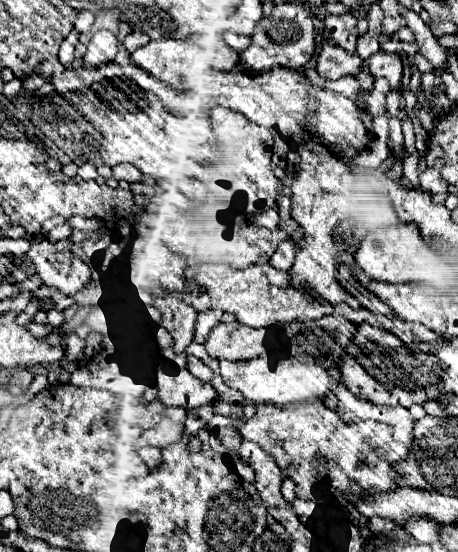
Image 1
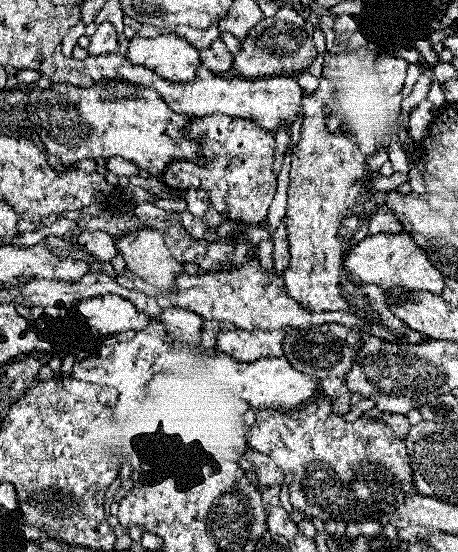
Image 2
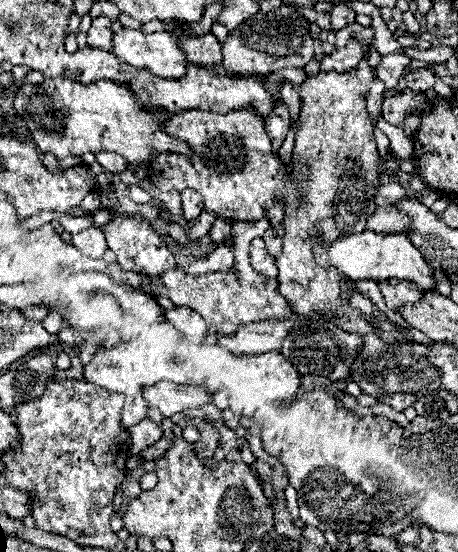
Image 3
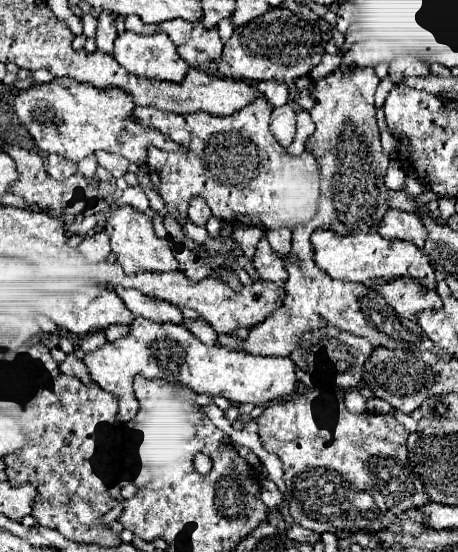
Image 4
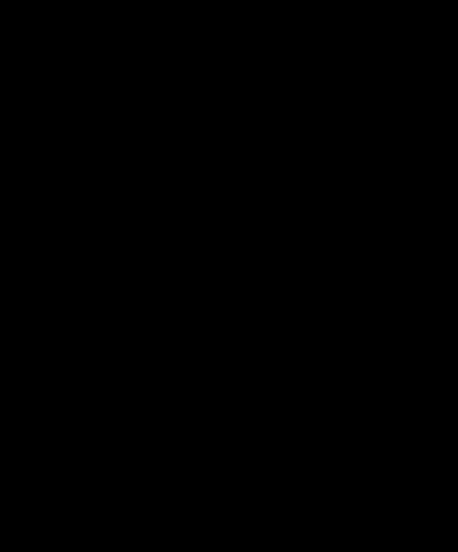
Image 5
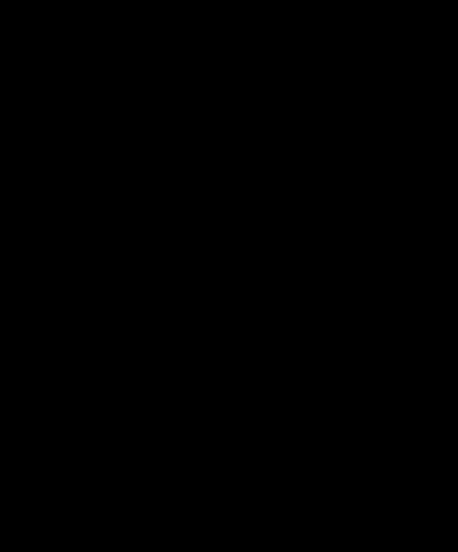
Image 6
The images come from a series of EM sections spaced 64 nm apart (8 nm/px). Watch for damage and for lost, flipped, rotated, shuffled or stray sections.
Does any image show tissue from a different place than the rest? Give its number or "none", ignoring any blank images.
none

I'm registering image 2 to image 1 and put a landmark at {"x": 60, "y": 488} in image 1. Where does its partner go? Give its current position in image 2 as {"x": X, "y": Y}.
{"x": 61, "y": 482}

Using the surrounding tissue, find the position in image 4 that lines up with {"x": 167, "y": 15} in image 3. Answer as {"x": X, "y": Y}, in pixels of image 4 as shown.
{"x": 173, "y": 18}

